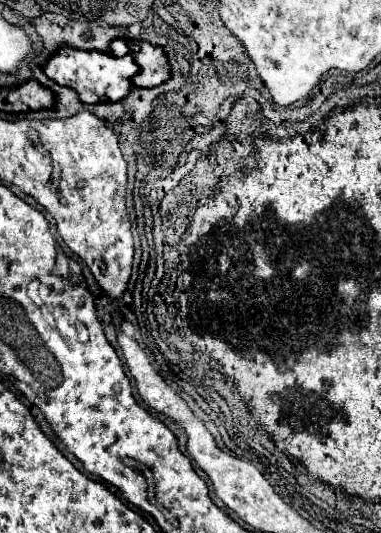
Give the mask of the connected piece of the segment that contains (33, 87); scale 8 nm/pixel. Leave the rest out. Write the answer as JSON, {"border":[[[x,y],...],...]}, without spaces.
{"border":[[[36,79],[26,81],[26,83],[20,85],[18,89],[30,93],[30,95],[24,95],[24,99],[26,99],[28,103],[32,103],[32,105],[30,105],[32,111],[36,111],[36,109],[50,109],[50,107],[54,105],[54,97],[52,97],[52,93],[50,93],[44,85],[40,85]]]}

